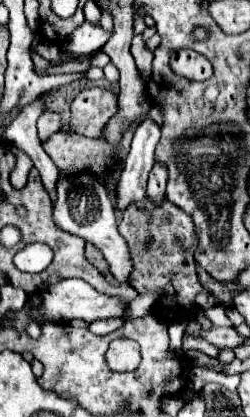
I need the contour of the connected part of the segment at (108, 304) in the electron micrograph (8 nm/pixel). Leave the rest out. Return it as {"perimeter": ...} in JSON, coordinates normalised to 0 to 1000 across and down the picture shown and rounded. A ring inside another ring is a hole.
{"perimeter":[[[308,667],[236,671],[228,681],[188,686],[164,710],[172,710],[172,739],[148,743],[148,753],[172,753],[172,763],[140,763],[140,772],[156,772],[156,777],[172,777],[196,763],[212,763],[212,767],[332,763],[348,772],[372,772],[388,763],[500,763],[508,743],[516,743],[516,724],[484,719],[476,710],[404,705],[372,686],[340,681],[340,671],[308,671]]]}

